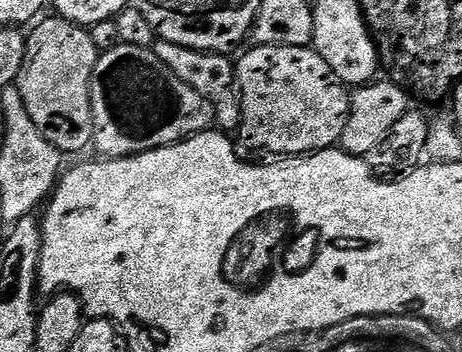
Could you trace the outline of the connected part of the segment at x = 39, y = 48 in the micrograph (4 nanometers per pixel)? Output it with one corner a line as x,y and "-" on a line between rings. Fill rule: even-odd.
50,16
50,20
42,19
36,25
38,28
28,33
25,61
16,88
22,95
31,122
50,147
61,154
81,152
93,143
93,103
89,91
99,47
88,27
72,24
64,16

